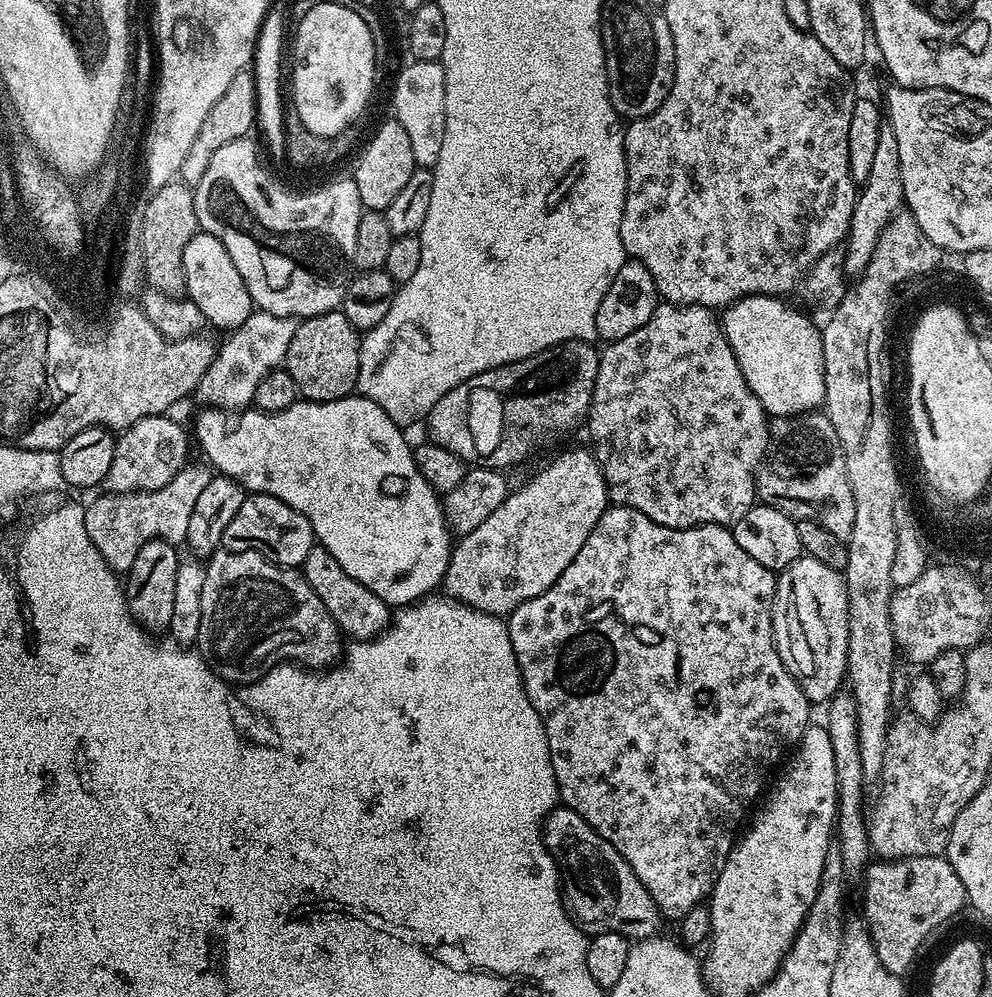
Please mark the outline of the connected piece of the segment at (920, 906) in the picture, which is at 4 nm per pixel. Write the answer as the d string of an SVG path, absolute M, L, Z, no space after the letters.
M906 856L902 860L872 862L864 869L862 879L864 879L862 920L868 929L868 937L872 939L872 945L882 966L886 966L886 970L890 970L898 977L903 977L904 971L911 966L920 943L939 924L944 924L951 916L958 915L960 907L965 907L966 904L962 878L958 878L954 866L950 866L950 862L944 856Z

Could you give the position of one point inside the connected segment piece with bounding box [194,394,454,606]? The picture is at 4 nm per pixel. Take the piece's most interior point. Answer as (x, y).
(343, 464)

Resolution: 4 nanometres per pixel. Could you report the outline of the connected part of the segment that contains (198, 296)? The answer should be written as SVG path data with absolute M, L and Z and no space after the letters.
M197 230L186 242L186 250L182 250L182 270L184 271L184 292L187 299L202 310L213 329L231 330L240 328L242 322L254 311L254 305L246 286L242 282L242 274L238 274L238 266L230 262L230 254L218 238L208 232Z

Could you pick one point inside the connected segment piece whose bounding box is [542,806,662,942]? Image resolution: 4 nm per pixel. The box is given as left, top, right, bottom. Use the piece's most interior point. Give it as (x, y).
(601, 893)

